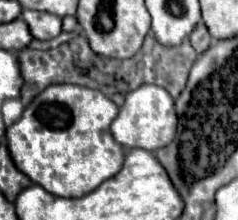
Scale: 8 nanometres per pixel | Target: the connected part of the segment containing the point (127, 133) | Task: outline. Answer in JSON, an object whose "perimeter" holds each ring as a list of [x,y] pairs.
{"perimeter":[[[140,85],[126,95],[118,117],[110,125],[110,131],[114,139],[126,149],[140,147],[146,151],[156,151],[160,147],[166,147],[174,139],[176,123],[178,117],[174,113],[174,99],[170,97],[170,93],[158,85]]]}

